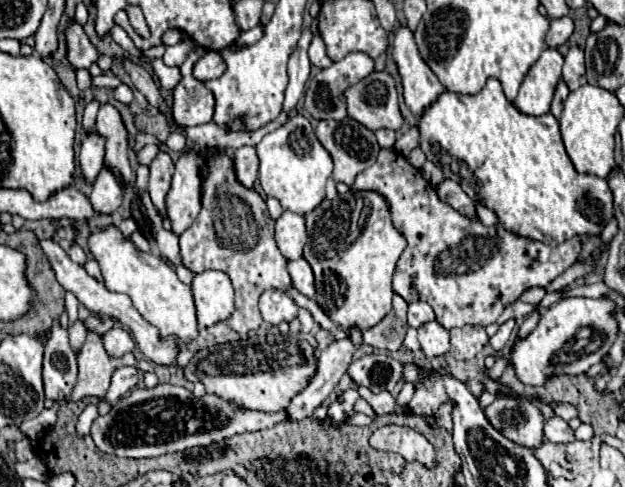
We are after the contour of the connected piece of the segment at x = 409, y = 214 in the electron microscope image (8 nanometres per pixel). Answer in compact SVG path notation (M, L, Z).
M382 149L376 163L356 175L352 191L376 191L384 195L388 203L388 211L392 215L394 227L406 237L408 245L400 255L394 271L394 293L398 293L408 303L426 301L434 313L438 323L444 329L464 327L464 325L480 325L486 327L496 323L502 311L514 303L526 289L530 287L548 287L558 275L562 275L570 265L576 263L576 257L582 249L582 239L574 237L564 241L562 245L550 247L540 241L518 237L506 231L500 223L496 227L484 227L478 219L468 219L454 211L448 203L440 201L436 189L422 177L422 173L412 167L404 155L392 149Z

